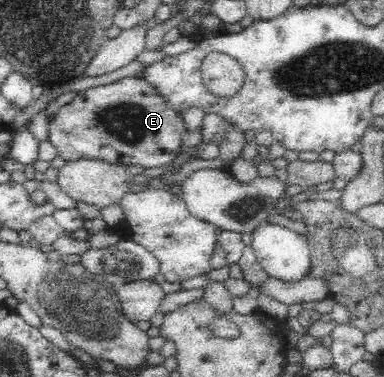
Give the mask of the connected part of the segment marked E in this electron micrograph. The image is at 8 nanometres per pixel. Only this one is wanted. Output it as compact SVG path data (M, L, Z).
M124 77L105 85L89 87L78 92L70 103L58 109L49 119L48 145L53 145L59 154L59 162L79 159L97 159L107 163L139 165L139 167L163 167L175 157L187 151L181 148L182 136L186 133L186 122L182 113L175 112L173 106L157 92L151 82L138 77Z

